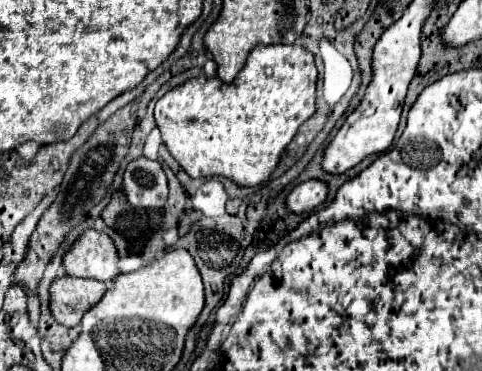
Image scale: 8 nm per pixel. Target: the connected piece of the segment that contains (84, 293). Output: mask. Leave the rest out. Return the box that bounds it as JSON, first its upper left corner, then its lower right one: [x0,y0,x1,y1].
[49,278,107,328]

